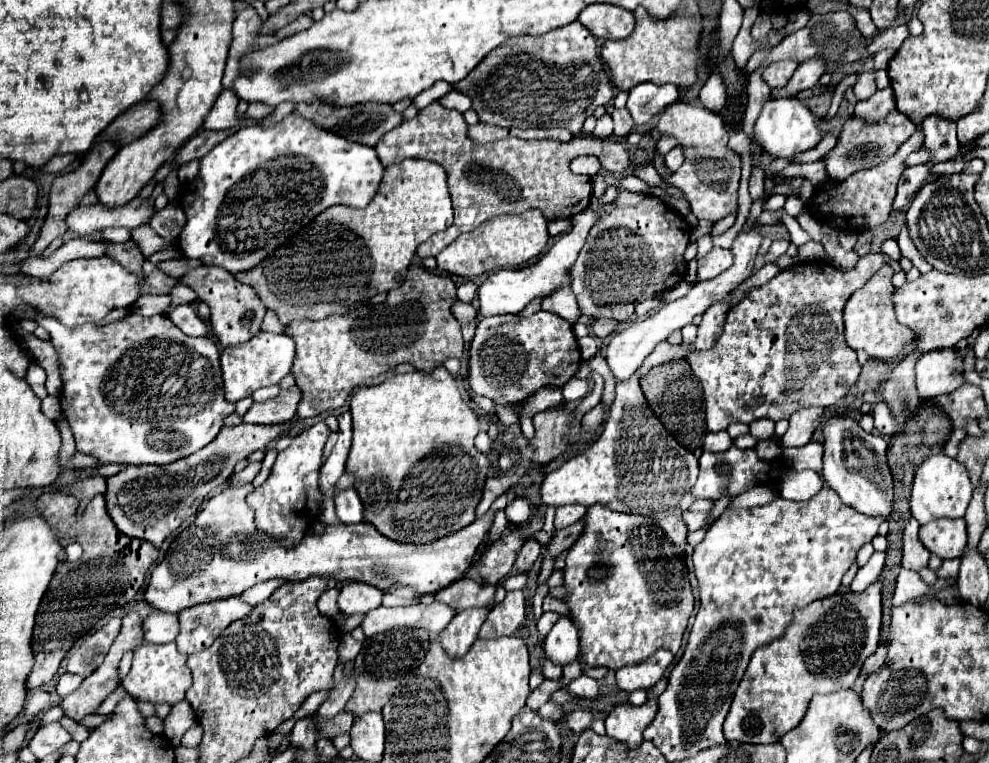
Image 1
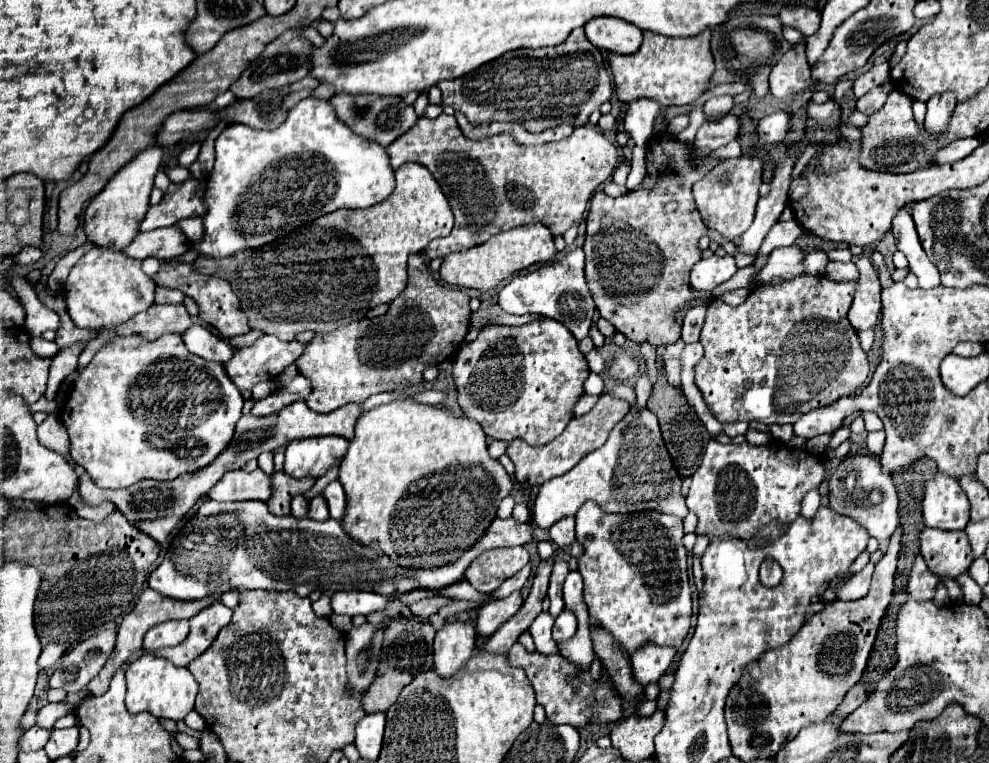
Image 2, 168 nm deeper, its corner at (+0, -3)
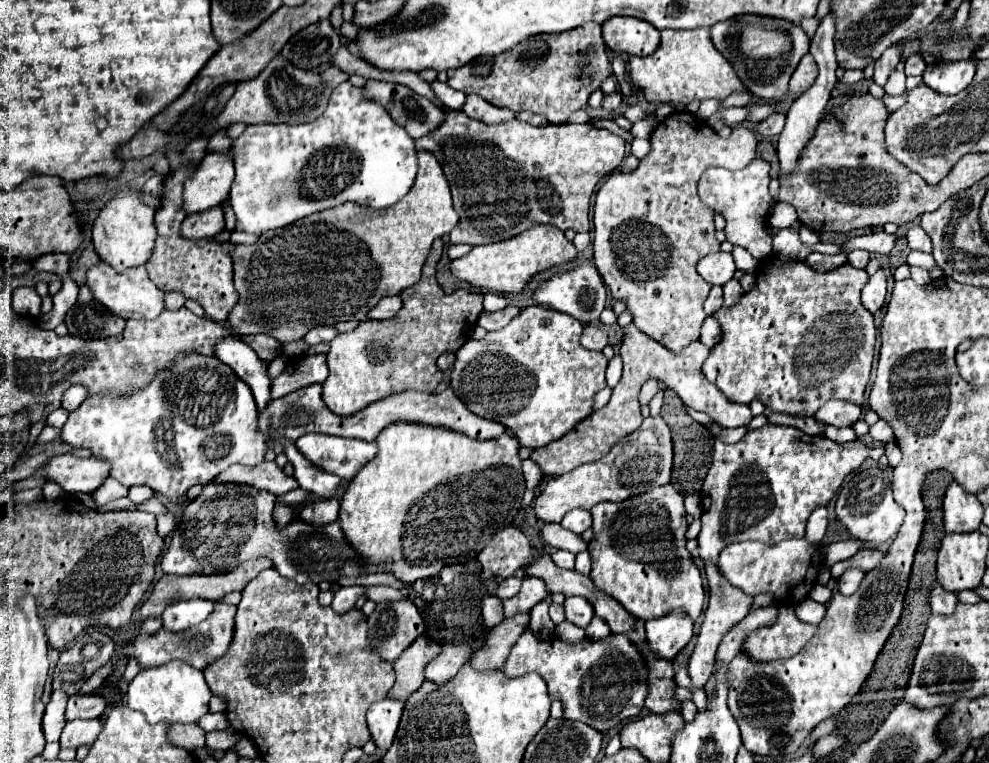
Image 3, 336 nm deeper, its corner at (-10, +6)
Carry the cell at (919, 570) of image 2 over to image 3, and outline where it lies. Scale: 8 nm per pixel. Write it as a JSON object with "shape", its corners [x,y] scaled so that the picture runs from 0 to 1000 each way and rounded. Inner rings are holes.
{"shape":[[[948,764],[944,767],[942,772],[942,782],[940,782],[940,796],[942,796],[942,803],[946,806],[957,806],[957,803],[965,803],[969,793],[969,782],[965,777],[959,777],[954,775]]]}

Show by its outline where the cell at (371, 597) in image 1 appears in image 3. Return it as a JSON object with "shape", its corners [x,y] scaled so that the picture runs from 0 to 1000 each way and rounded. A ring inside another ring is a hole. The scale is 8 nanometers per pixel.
{"shape":[[[344,769],[338,780],[336,798],[342,803],[352,803],[366,780],[368,780],[368,769]]]}

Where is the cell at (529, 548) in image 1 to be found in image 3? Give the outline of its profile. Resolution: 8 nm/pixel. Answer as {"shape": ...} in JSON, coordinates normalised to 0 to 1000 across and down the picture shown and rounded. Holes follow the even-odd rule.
{"shape":[[[512,756],[512,759],[504,767],[502,782],[506,782],[506,785],[520,782],[520,780],[526,775],[526,764],[528,764],[528,759],[522,759],[522,756]]]}

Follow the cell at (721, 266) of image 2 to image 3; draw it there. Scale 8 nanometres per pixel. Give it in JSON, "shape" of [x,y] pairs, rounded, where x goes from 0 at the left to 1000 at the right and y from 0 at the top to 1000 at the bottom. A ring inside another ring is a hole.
{"shape":[[[722,332],[722,334],[714,334],[708,345],[706,345],[706,358],[710,360],[710,366],[714,366],[718,374],[732,374],[740,366],[744,355],[740,332]]]}

